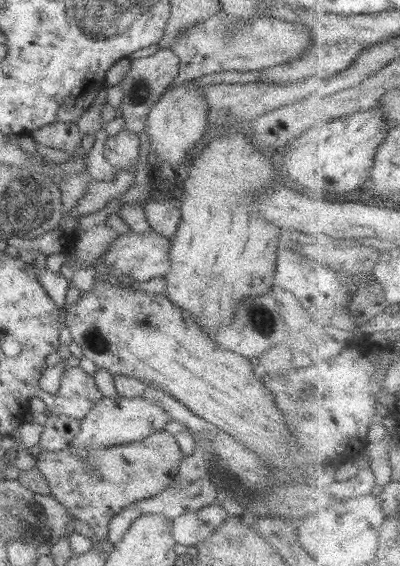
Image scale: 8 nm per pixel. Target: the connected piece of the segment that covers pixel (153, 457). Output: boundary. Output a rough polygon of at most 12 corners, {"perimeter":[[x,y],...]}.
{"perimeter":[[162,430],[34,460],[49,495],[102,544],[123,507],[176,481]]}

